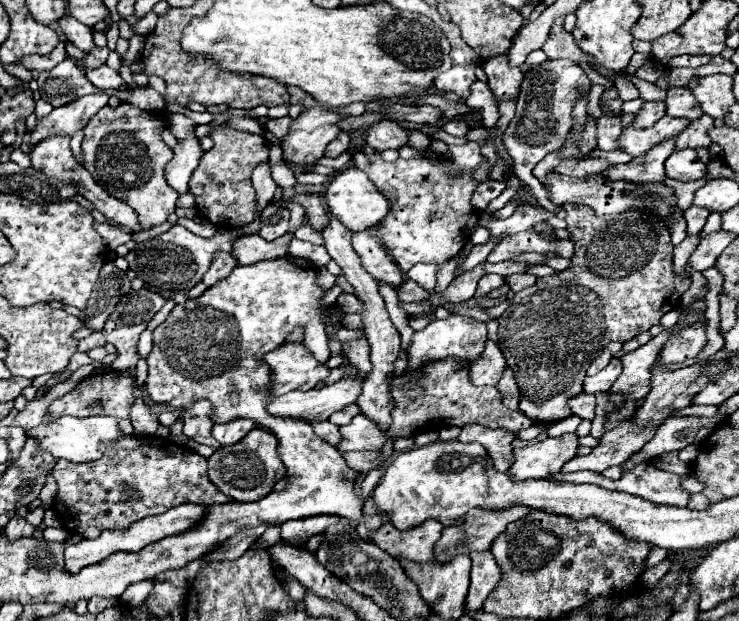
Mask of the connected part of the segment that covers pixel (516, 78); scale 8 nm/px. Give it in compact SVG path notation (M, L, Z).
M506 54L492 56L492 60L486 60L484 70L488 76L488 86L498 102L518 98L520 84L522 84L522 70L510 68Z

